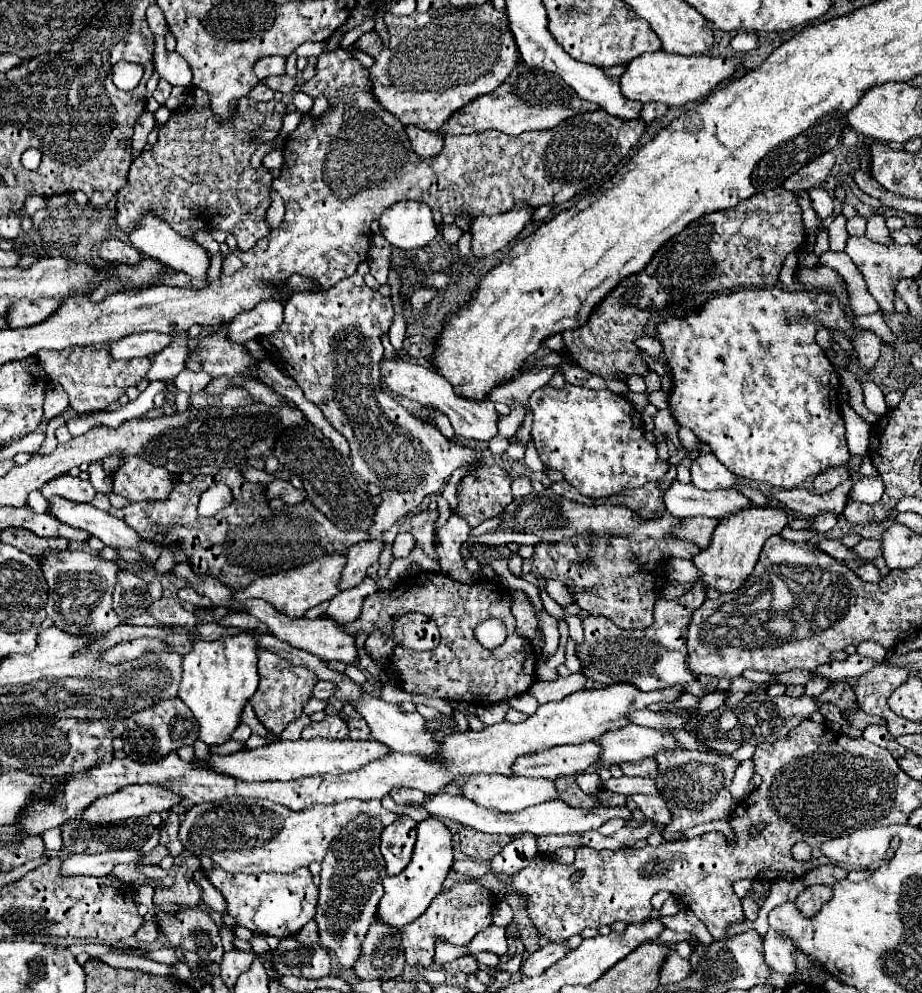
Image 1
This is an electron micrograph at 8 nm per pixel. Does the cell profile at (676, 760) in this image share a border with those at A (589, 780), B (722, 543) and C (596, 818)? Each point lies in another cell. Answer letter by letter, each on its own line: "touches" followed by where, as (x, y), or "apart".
A: apart
B: apart
C: apart

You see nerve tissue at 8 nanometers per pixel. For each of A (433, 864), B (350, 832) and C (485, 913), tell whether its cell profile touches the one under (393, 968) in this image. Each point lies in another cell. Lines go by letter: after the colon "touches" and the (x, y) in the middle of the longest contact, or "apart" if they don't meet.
A: touches (386, 924)
B: touches (362, 943)
C: touches (402, 948)

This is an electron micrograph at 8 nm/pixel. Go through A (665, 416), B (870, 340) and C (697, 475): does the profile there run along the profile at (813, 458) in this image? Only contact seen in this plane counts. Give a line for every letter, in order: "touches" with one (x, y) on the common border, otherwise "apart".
A: touches (672, 417)
B: touches (859, 334)
C: touches (724, 464)

